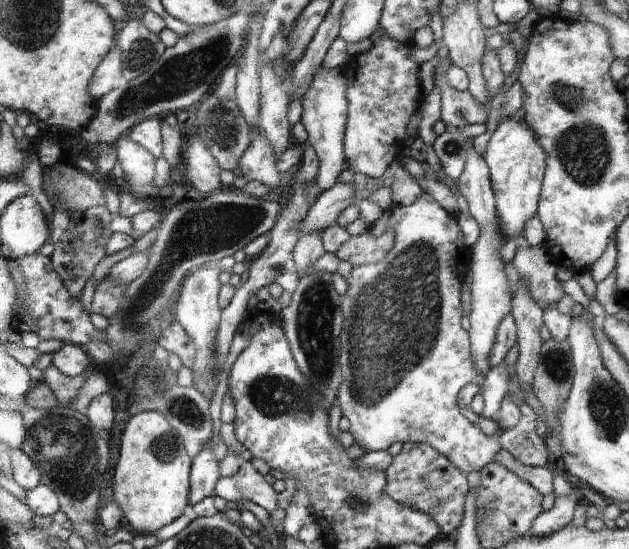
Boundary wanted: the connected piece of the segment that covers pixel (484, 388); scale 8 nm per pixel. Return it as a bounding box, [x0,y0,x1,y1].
[477,360,510,419]

